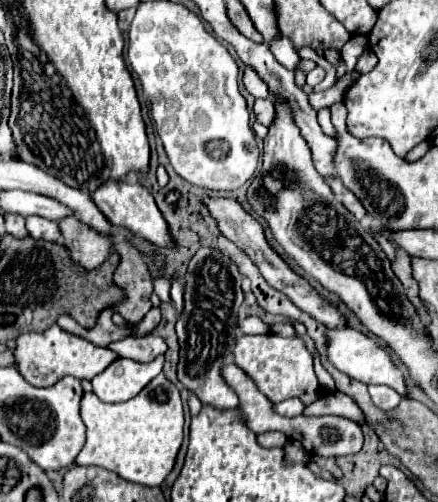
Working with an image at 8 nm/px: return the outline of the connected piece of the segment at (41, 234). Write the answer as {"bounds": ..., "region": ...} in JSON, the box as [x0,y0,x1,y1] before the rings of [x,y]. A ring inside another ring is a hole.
{"bounds":[26,215,60,241],"region":[[[32,215],[26,219],[26,229],[30,233],[30,237],[34,239],[44,239],[44,241],[60,241],[60,229],[54,221]]]}

